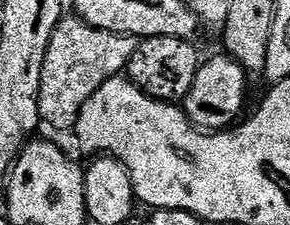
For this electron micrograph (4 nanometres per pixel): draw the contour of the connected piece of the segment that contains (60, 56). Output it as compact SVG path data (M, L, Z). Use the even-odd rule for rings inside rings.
M69 16L62 17L61 23L57 25L55 32L51 36L49 47L47 48L47 56L43 60L43 80L41 81L41 87L39 88L39 112L41 113L42 123L44 123L46 127L49 125L53 130L72 131L74 127L76 127L77 117L83 108L83 104L87 104L87 100L91 100L91 96L94 94L94 92L97 91L98 88L101 87L101 85L105 83L107 79L120 75L122 71L128 67L129 61L135 52L137 44L138 39L131 38L128 34L112 34L106 30L97 30L94 26L87 25L87 23L81 21L81 19L76 16L70 16L70 18Z

